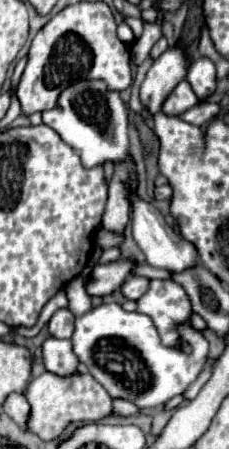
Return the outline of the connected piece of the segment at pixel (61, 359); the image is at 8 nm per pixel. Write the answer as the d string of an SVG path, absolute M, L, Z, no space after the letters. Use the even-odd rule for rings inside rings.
M47 337L41 345L43 349L43 363L47 371L57 375L71 375L77 371L77 355L73 355L71 339L57 339Z

